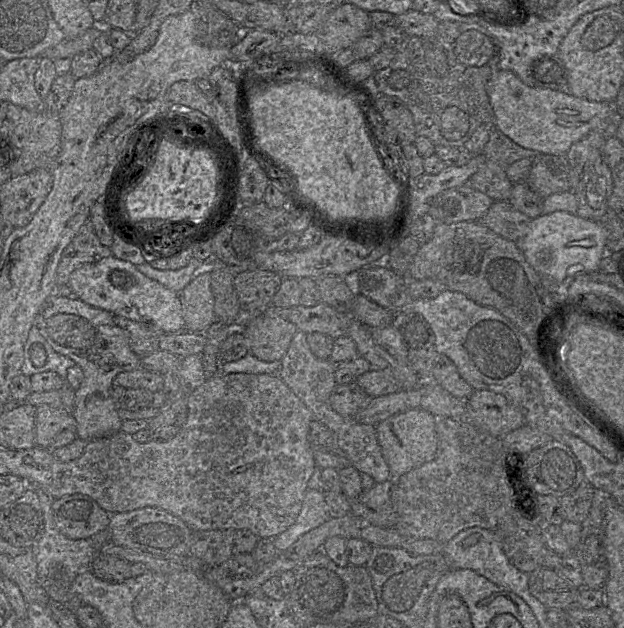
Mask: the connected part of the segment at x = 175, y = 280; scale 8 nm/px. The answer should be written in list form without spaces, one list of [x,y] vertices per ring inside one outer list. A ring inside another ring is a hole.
[[[192,257],[185,267],[177,270],[158,270],[151,267],[147,262],[136,266],[148,278],[157,281],[168,289],[180,293],[190,283],[197,272],[204,269],[206,263]]]

